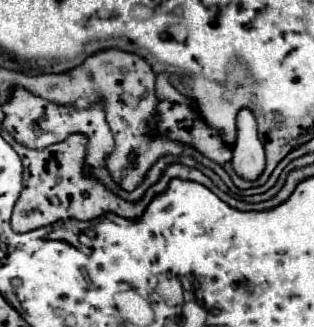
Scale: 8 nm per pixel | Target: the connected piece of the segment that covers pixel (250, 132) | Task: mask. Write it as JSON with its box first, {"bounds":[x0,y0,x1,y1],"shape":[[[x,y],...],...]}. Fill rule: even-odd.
{"bounds":[233,110,265,180],"shape":[[[249,110],[237,114],[237,144],[233,148],[233,170],[243,180],[257,180],[265,170],[265,150],[257,136],[257,124]]]}

